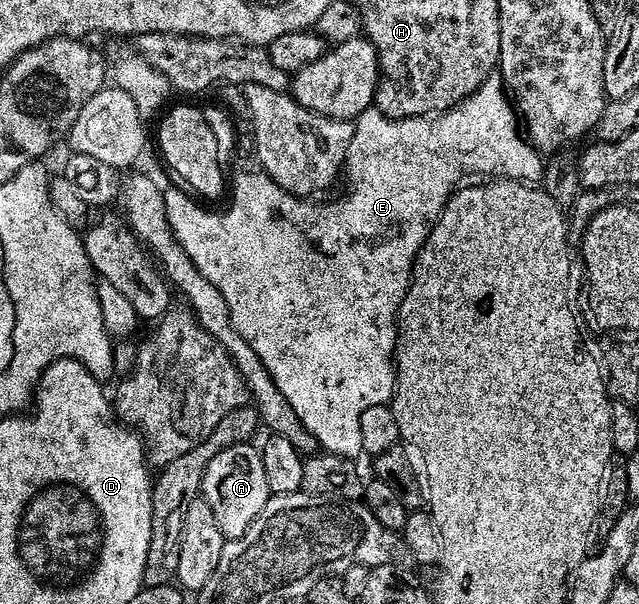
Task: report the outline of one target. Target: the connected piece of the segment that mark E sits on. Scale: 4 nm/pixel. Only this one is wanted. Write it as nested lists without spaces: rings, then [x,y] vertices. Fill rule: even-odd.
[[[490,76],[487,80],[483,80],[483,84],[470,98],[465,98],[458,106],[453,106],[450,110],[444,111],[440,116],[422,116],[419,118],[389,118],[383,112],[379,112],[376,108],[364,110],[361,117],[356,119],[355,129],[351,136],[351,144],[349,145],[349,154],[345,157],[345,164],[343,167],[344,177],[349,177],[349,191],[342,196],[338,202],[317,202],[321,200],[302,200],[294,196],[294,194],[287,193],[283,188],[279,188],[279,184],[275,184],[275,180],[271,180],[263,172],[256,172],[257,174],[241,174],[237,179],[232,179],[231,194],[233,190],[233,203],[229,206],[229,211],[226,214],[212,214],[209,210],[204,210],[184,189],[164,191],[165,208],[167,210],[167,220],[171,224],[171,228],[179,244],[183,246],[183,252],[187,252],[187,256],[191,258],[195,264],[195,268],[211,282],[223,294],[223,300],[227,302],[227,312],[231,312],[231,324],[235,328],[235,332],[239,332],[239,336],[243,336],[243,340],[247,340],[247,344],[251,344],[251,348],[255,348],[255,356],[259,356],[259,360],[263,360],[263,366],[267,368],[271,380],[275,380],[275,388],[279,388],[279,392],[283,392],[283,396],[287,396],[287,404],[291,404],[291,408],[295,412],[295,416],[299,416],[299,420],[303,424],[303,428],[311,437],[316,440],[318,447],[326,454],[338,454],[350,460],[357,460],[363,454],[363,432],[359,432],[359,416],[363,416],[363,412],[367,412],[367,408],[372,406],[384,406],[393,397],[393,388],[395,385],[395,351],[397,348],[397,313],[401,307],[403,296],[409,287],[409,279],[413,277],[413,262],[417,258],[419,248],[427,240],[427,236],[431,232],[431,228],[436,224],[438,216],[441,211],[445,209],[445,202],[452,196],[453,191],[462,185],[464,174],[489,174],[485,176],[496,175],[501,180],[524,180],[526,183],[533,184],[542,177],[543,174],[543,158],[542,155],[533,147],[532,142],[523,133],[522,127],[519,125],[519,115],[506,91],[505,83],[501,81],[500,77]]]

